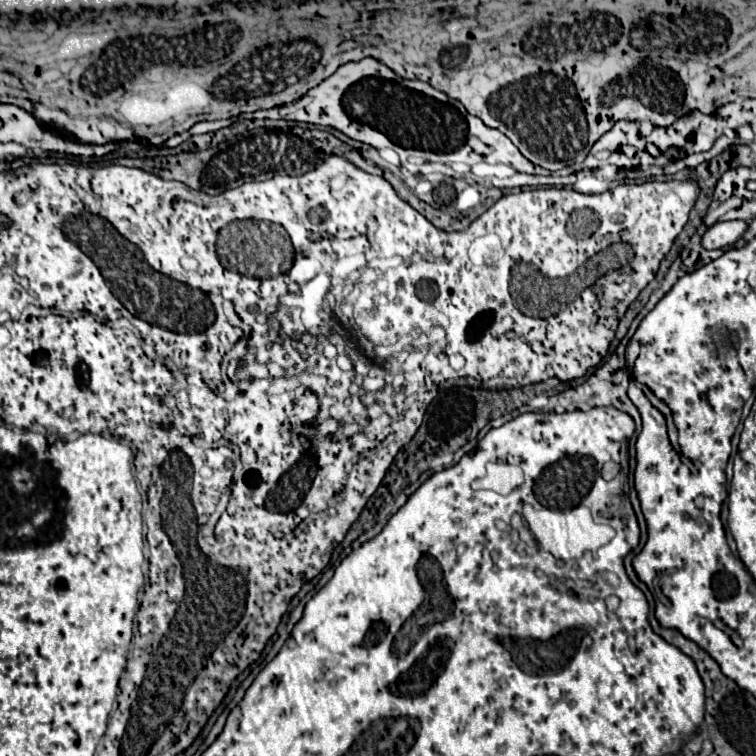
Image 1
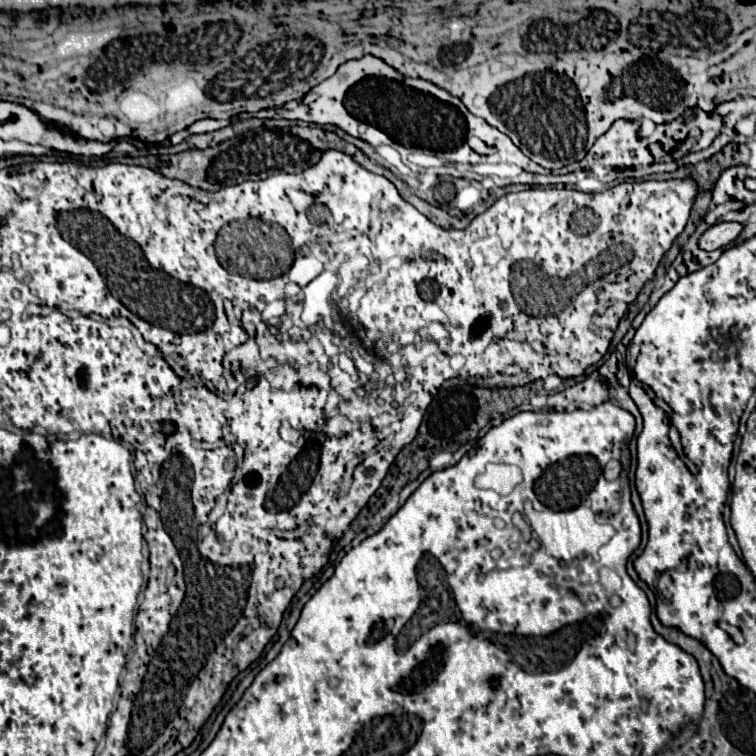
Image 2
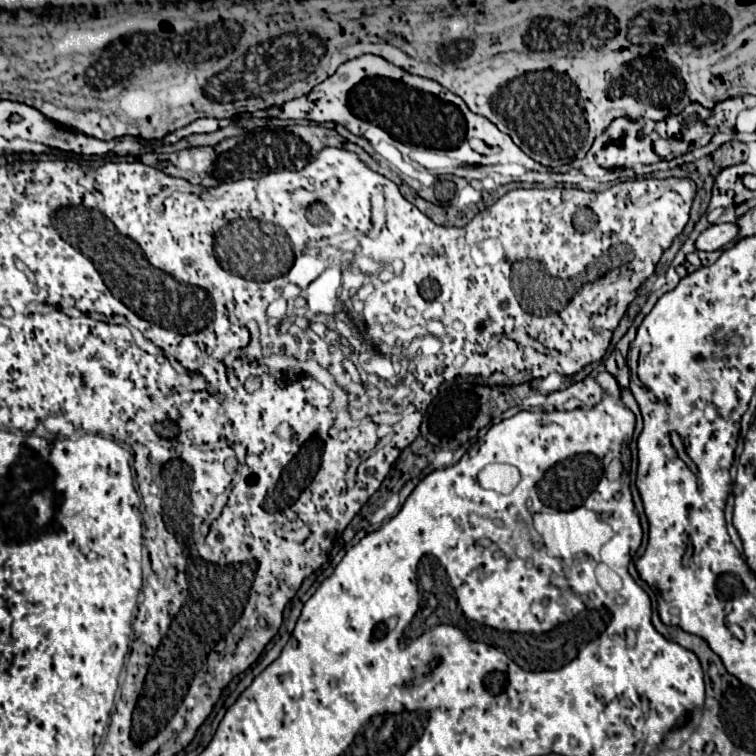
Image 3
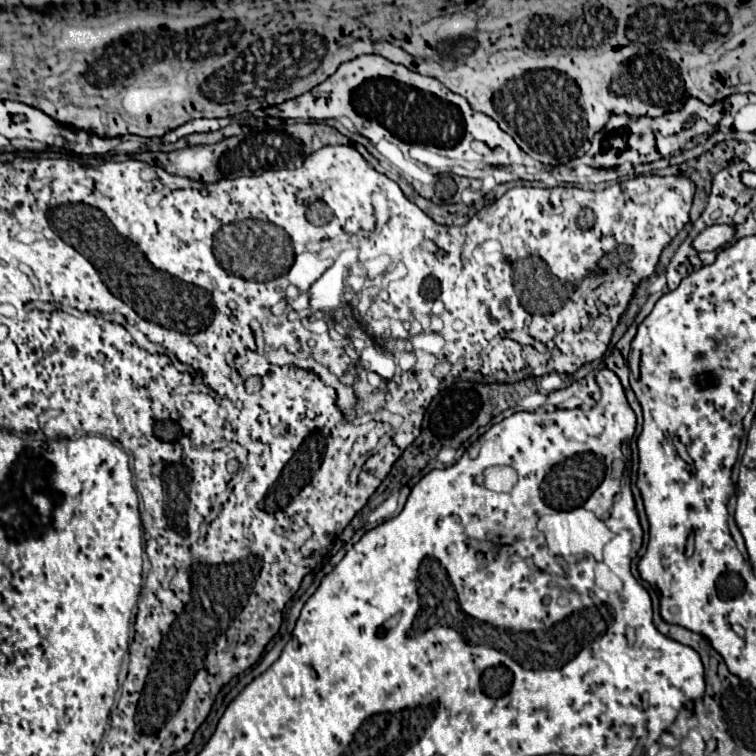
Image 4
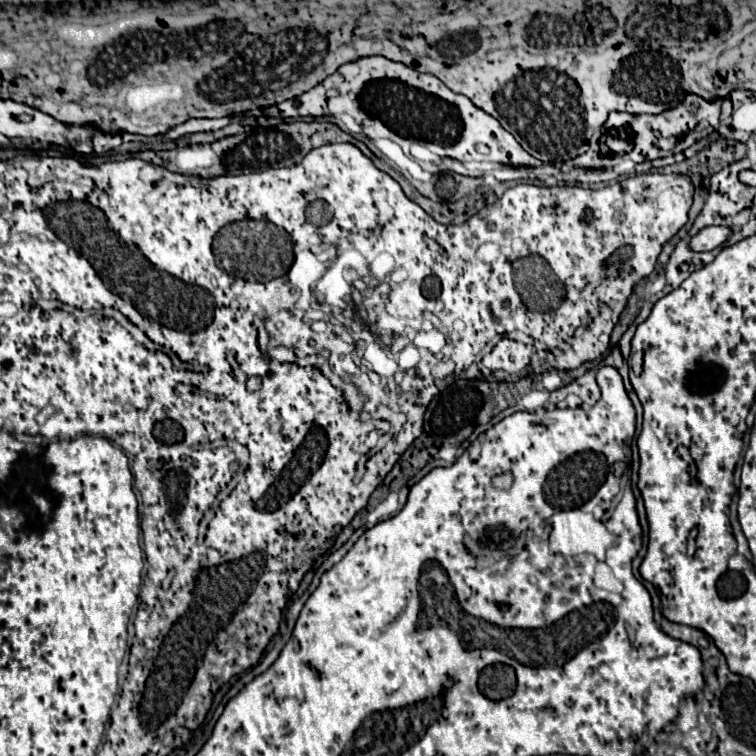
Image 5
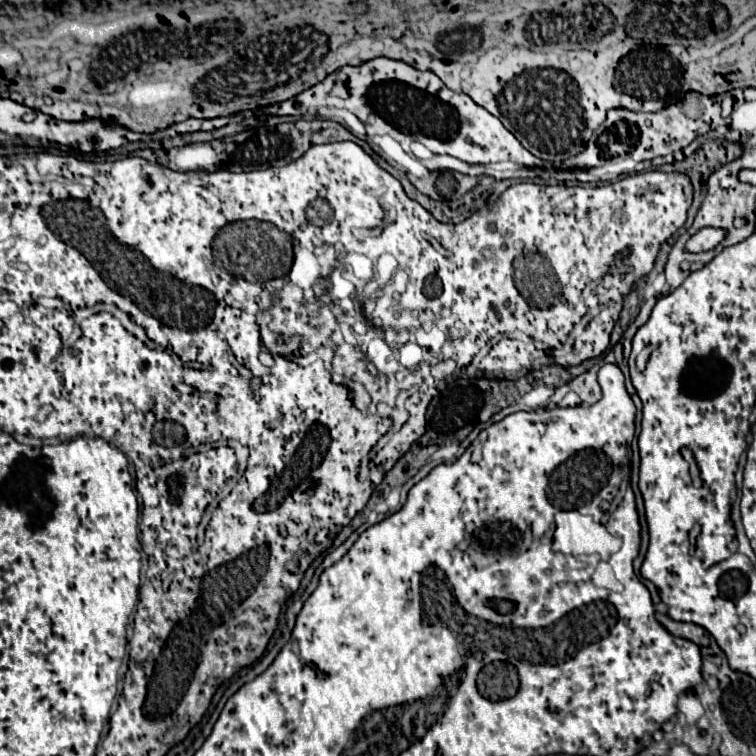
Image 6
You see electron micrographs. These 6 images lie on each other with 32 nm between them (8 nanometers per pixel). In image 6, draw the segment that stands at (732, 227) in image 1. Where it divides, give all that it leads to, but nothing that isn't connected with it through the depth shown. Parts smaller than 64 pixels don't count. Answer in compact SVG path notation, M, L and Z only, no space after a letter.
M702 228L698 230L688 242L686 242L686 250L688 252L704 252L704 250L712 250L716 248L716 244L720 244L720 240L724 238L724 232L720 232L720 228Z

